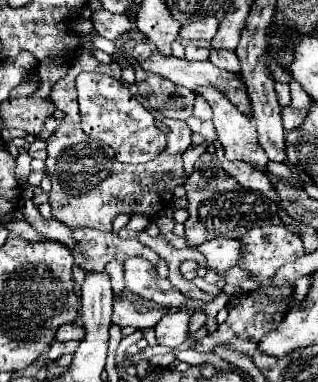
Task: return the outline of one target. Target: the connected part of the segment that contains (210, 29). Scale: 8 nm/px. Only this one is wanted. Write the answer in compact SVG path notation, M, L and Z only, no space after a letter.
M212 16L212 18L182 26L180 38L184 38L184 40L208 40L210 42L216 34L216 28L218 28L218 20Z

